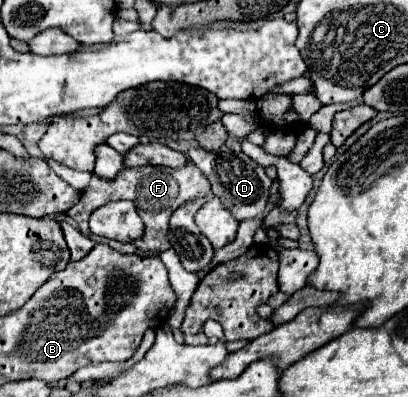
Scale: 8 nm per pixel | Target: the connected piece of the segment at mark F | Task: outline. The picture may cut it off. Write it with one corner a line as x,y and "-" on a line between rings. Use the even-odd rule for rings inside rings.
187,164
181,170
175,170
175,168
171,170
171,168
165,168
165,166
125,168
125,172
121,172
121,180
105,182
105,180
93,176
89,190
85,190
81,194
81,200
67,214
79,224
79,230
81,230
83,236
87,236
91,240
97,240
97,238
93,238
93,234
89,232
89,226
87,226
87,220
89,220
91,212
95,208
107,204
109,200
131,200
135,204
135,208
137,208
137,214
141,216
141,220
145,224
145,234
141,238
133,240
133,242
127,242
127,244
117,242
117,240
107,240
107,238
101,238
99,242
105,242
107,246
111,246
113,250
119,250
121,254
133,254
137,250
141,250
141,252
163,252
163,250
171,248
171,244
167,240
171,214
179,206
183,206
185,202
195,200
195,198
203,198
209,192
211,192
211,184
195,164

